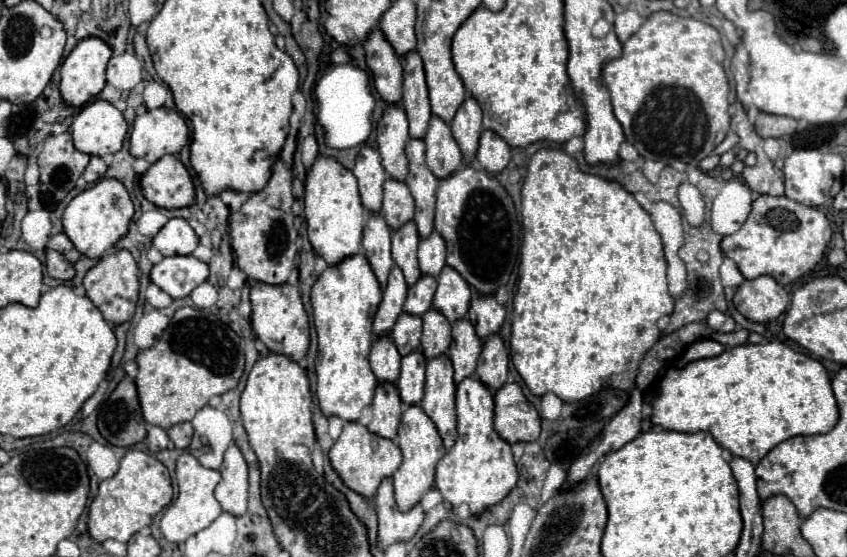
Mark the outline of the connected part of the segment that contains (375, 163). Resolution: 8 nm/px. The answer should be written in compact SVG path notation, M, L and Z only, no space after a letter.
M363 145L359 149L359 155L355 157L353 173L359 179L359 193L365 209L379 211L383 201L383 181L387 179L387 173L381 165L381 157L377 149Z

